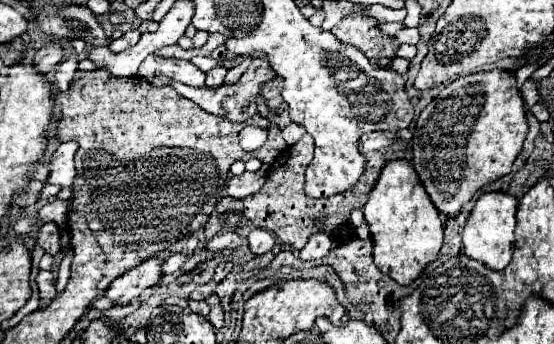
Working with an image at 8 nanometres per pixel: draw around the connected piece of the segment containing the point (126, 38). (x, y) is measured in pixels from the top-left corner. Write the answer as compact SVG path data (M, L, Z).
M130 28L130 30L124 32L118 40L112 40L108 48L114 50L114 52L122 52L122 50L134 46L138 40L140 40L140 30L138 30L138 28Z

